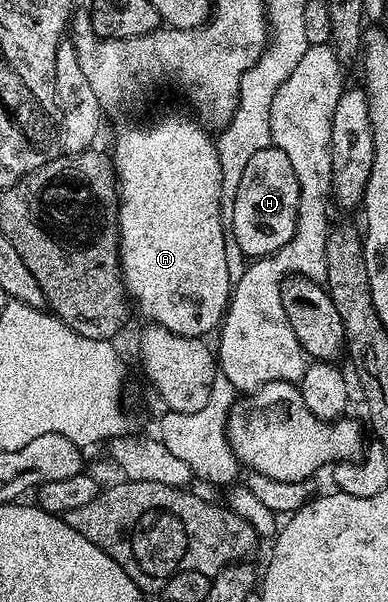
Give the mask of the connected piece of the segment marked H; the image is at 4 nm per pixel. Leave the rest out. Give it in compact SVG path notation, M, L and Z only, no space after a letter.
M277 146L266 147L261 149L261 153L253 153L253 158L249 160L249 165L245 165L245 174L241 177L241 185L237 185L237 193L234 199L229 203L229 229L233 234L233 241L243 250L244 256L247 257L266 257L274 255L277 249L281 249L291 238L295 232L295 218L297 217L297 205L299 204L299 182L293 173L293 169L289 165L289 157L285 157L285 153Z

